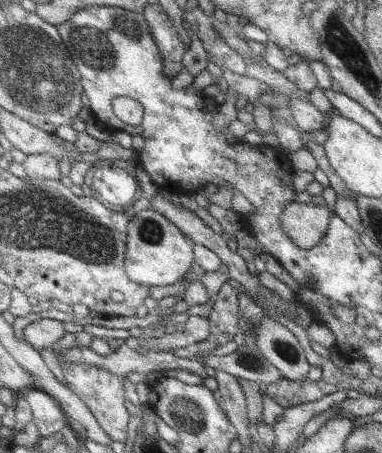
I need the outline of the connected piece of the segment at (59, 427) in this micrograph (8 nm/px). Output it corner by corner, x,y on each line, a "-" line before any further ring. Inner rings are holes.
32,389
17,395
25,397
28,401
33,410
33,419
36,421
36,425
40,425
40,431
44,437
50,437
70,426
66,411
62,409
58,399
52,397
50,393

